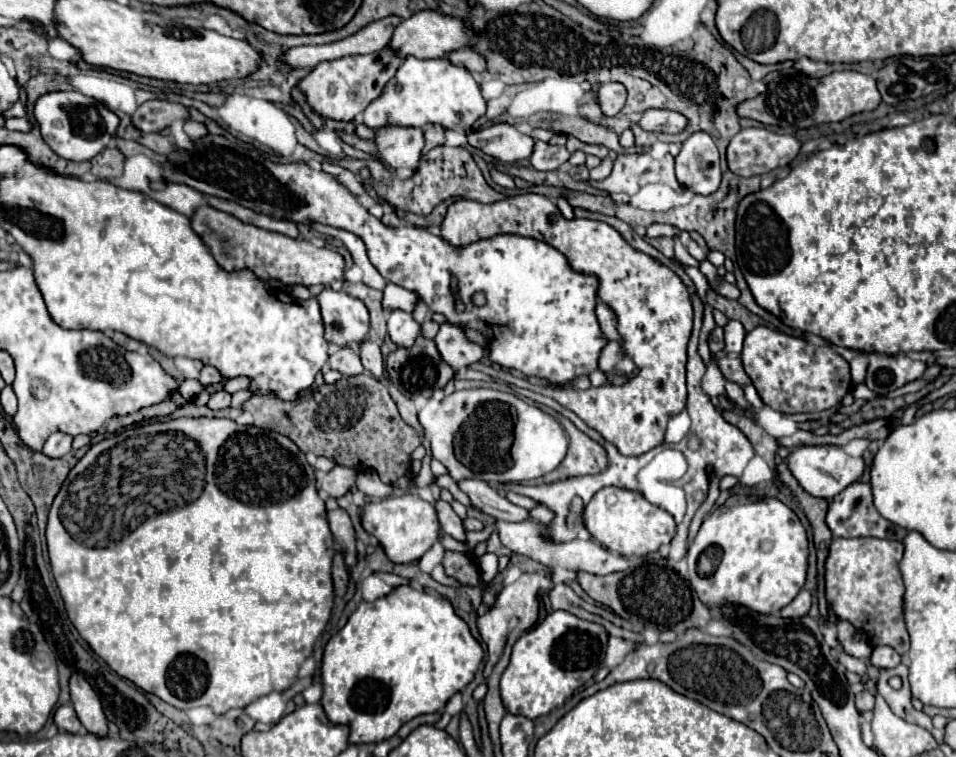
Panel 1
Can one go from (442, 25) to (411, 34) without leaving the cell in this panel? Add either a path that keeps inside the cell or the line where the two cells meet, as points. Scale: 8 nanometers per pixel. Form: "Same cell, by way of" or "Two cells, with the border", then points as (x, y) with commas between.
Same cell, by way of (426, 31)

